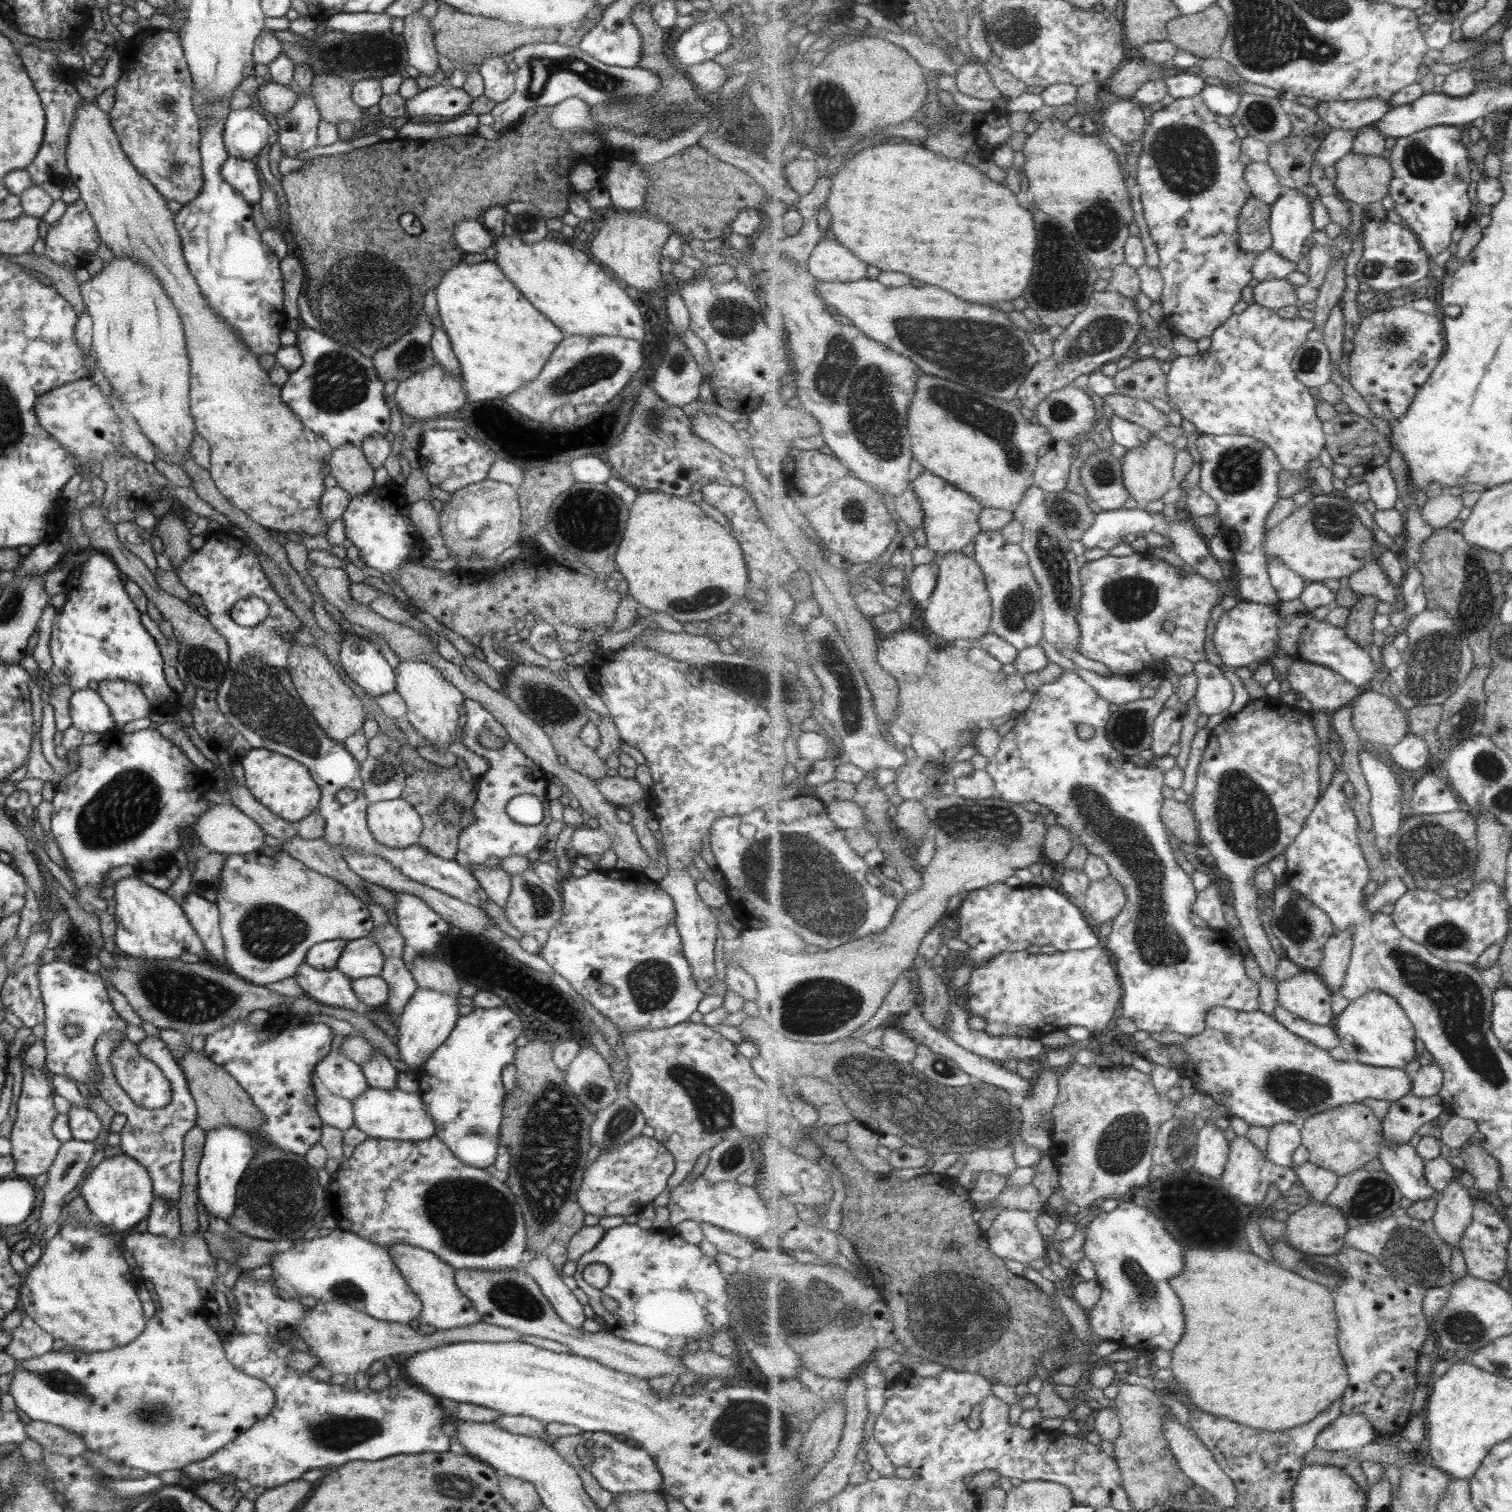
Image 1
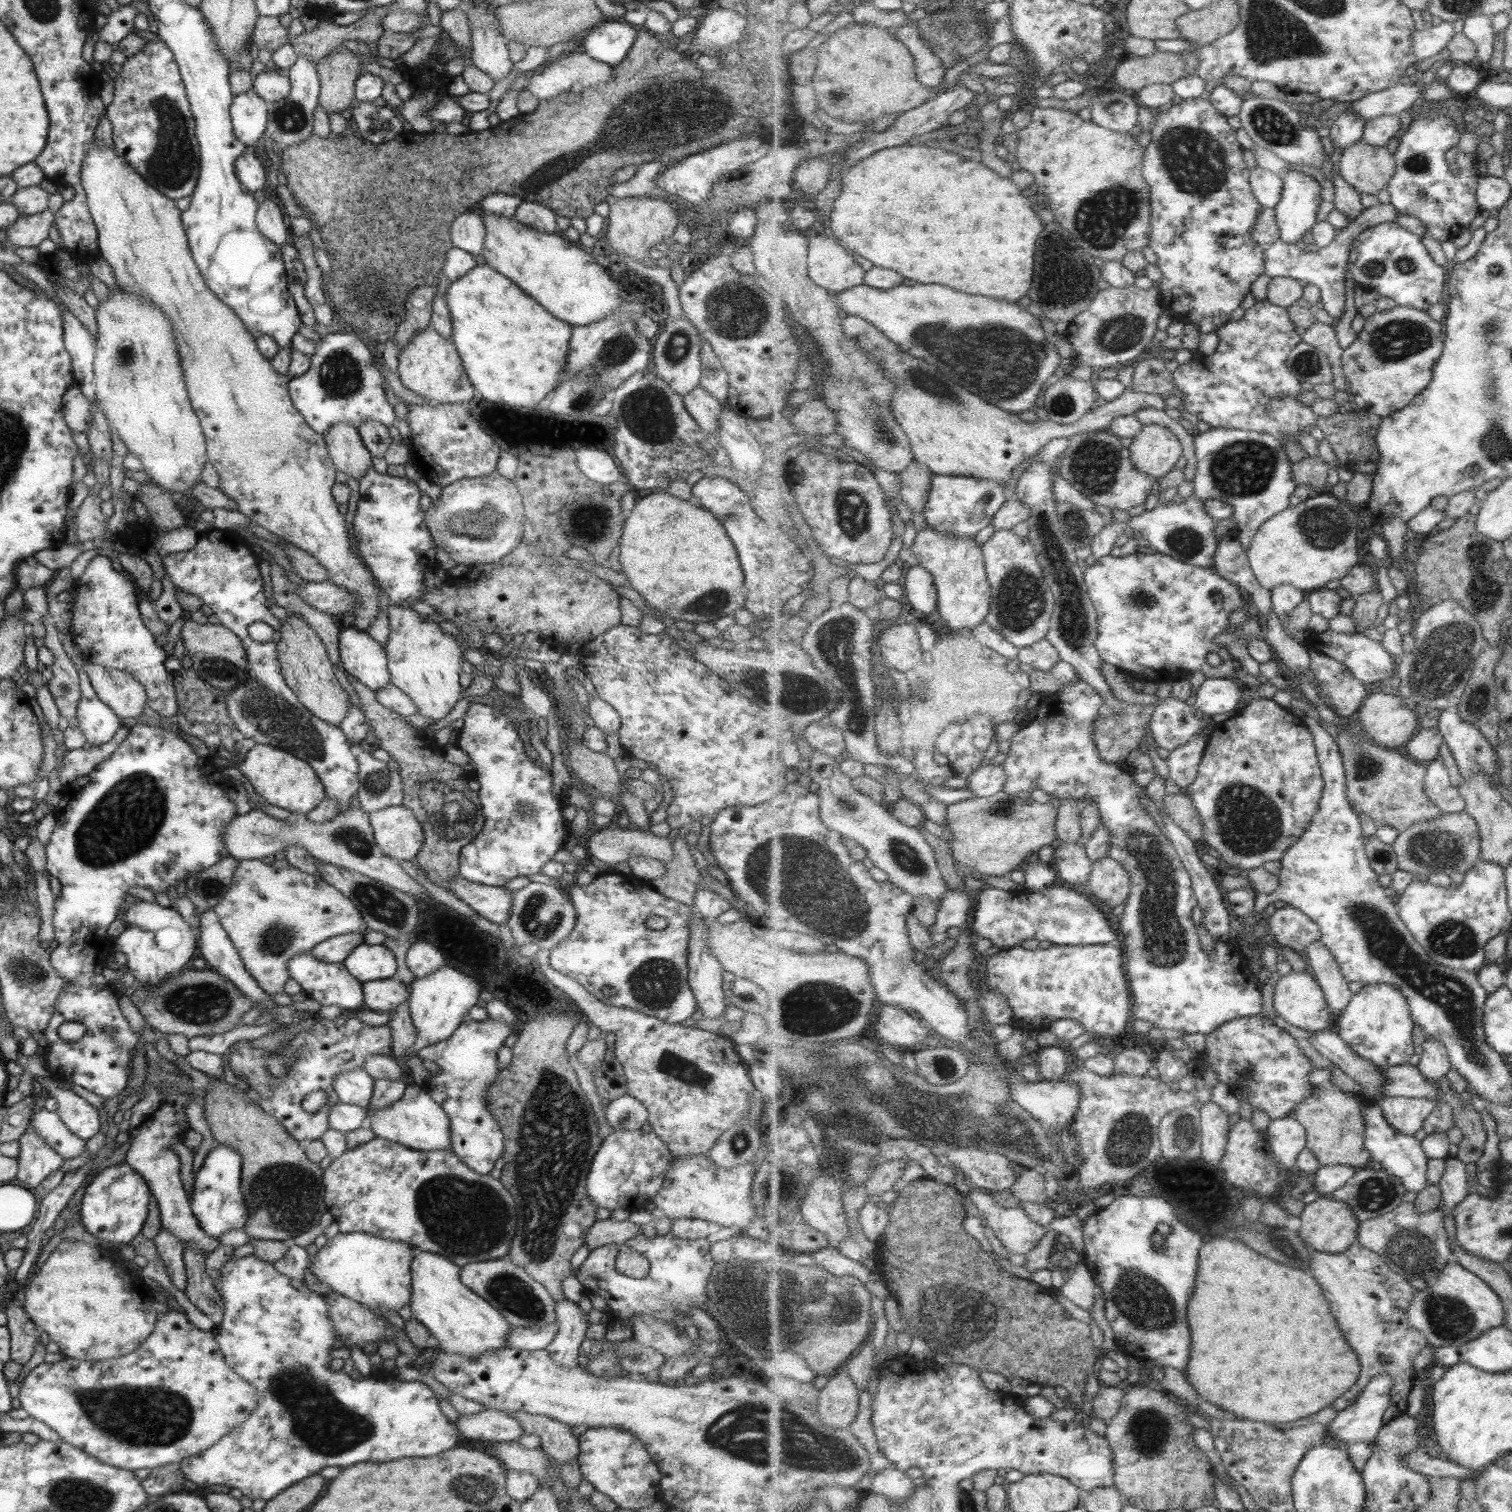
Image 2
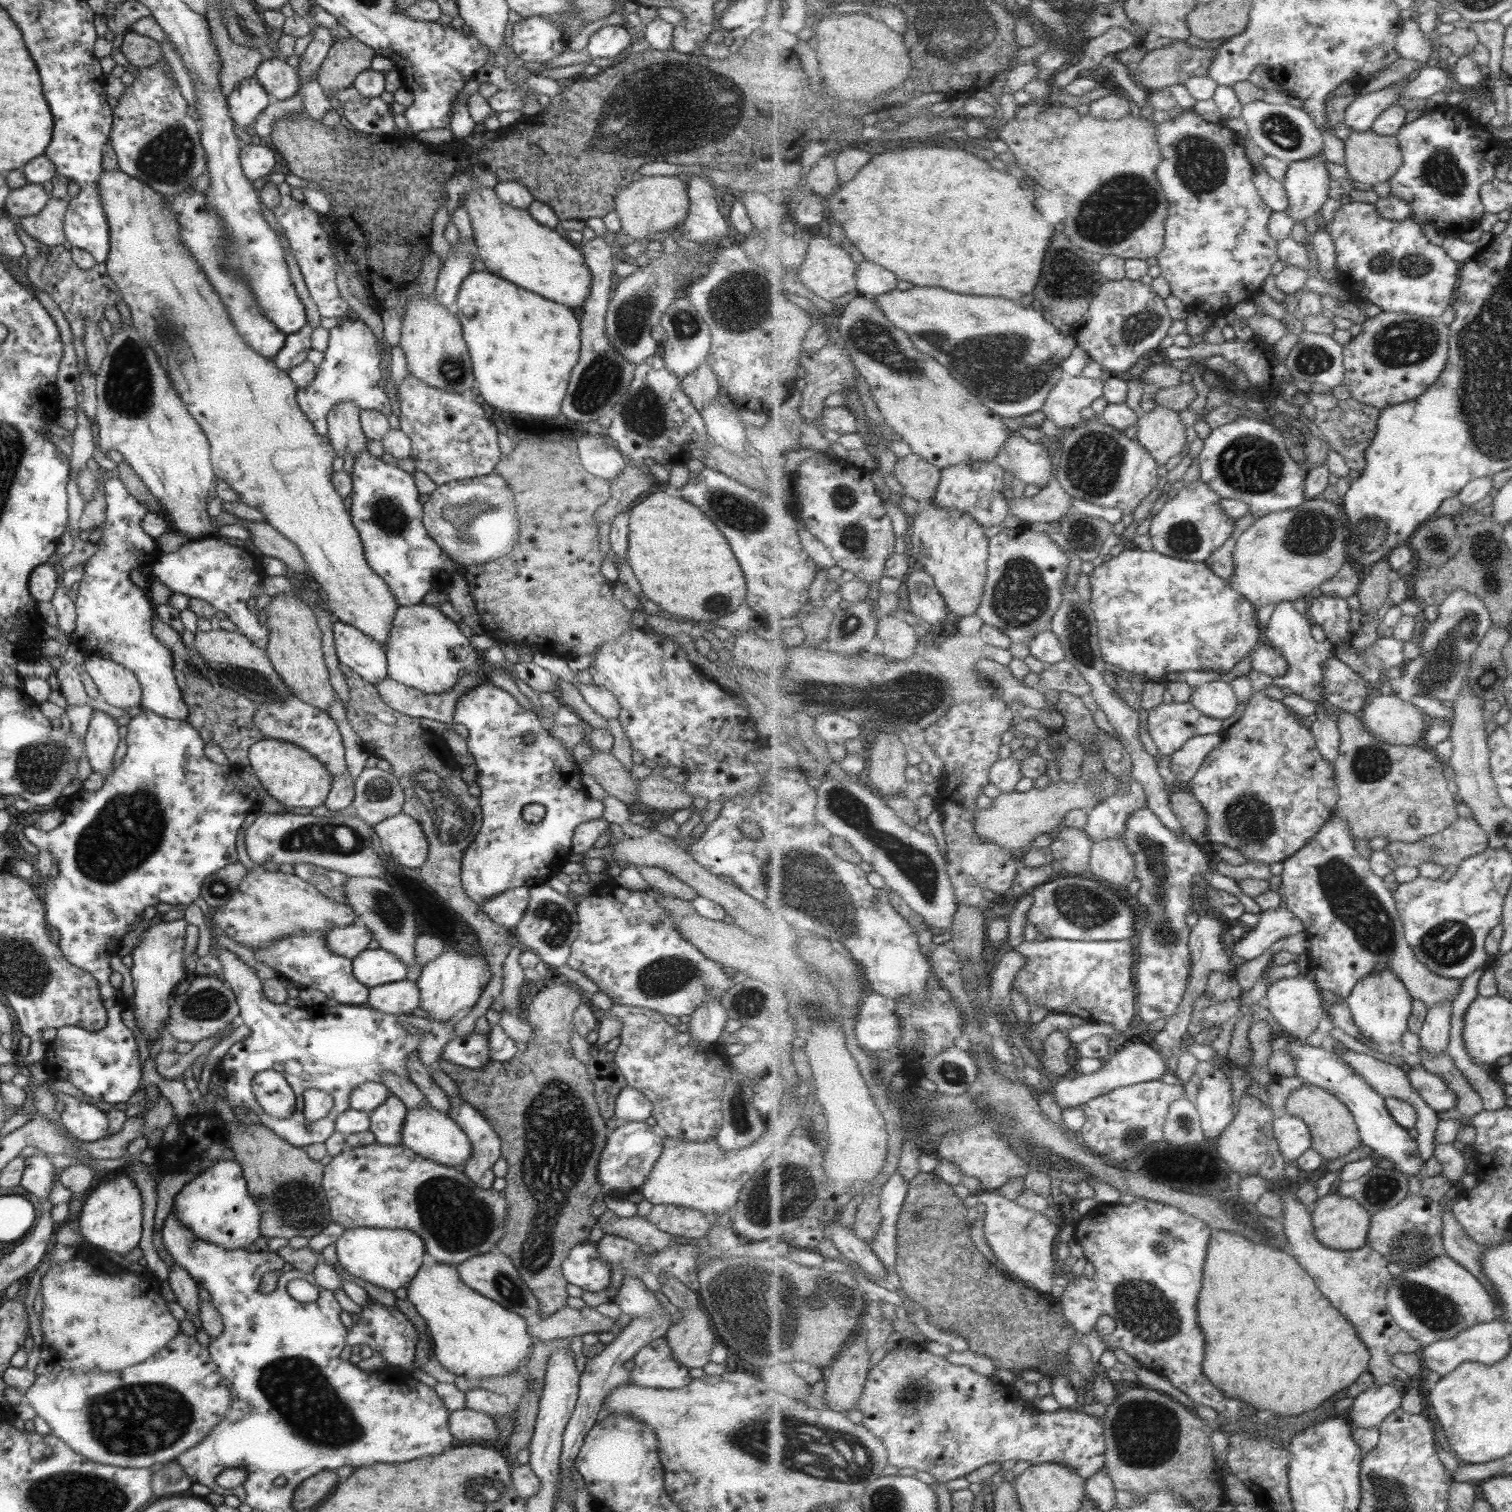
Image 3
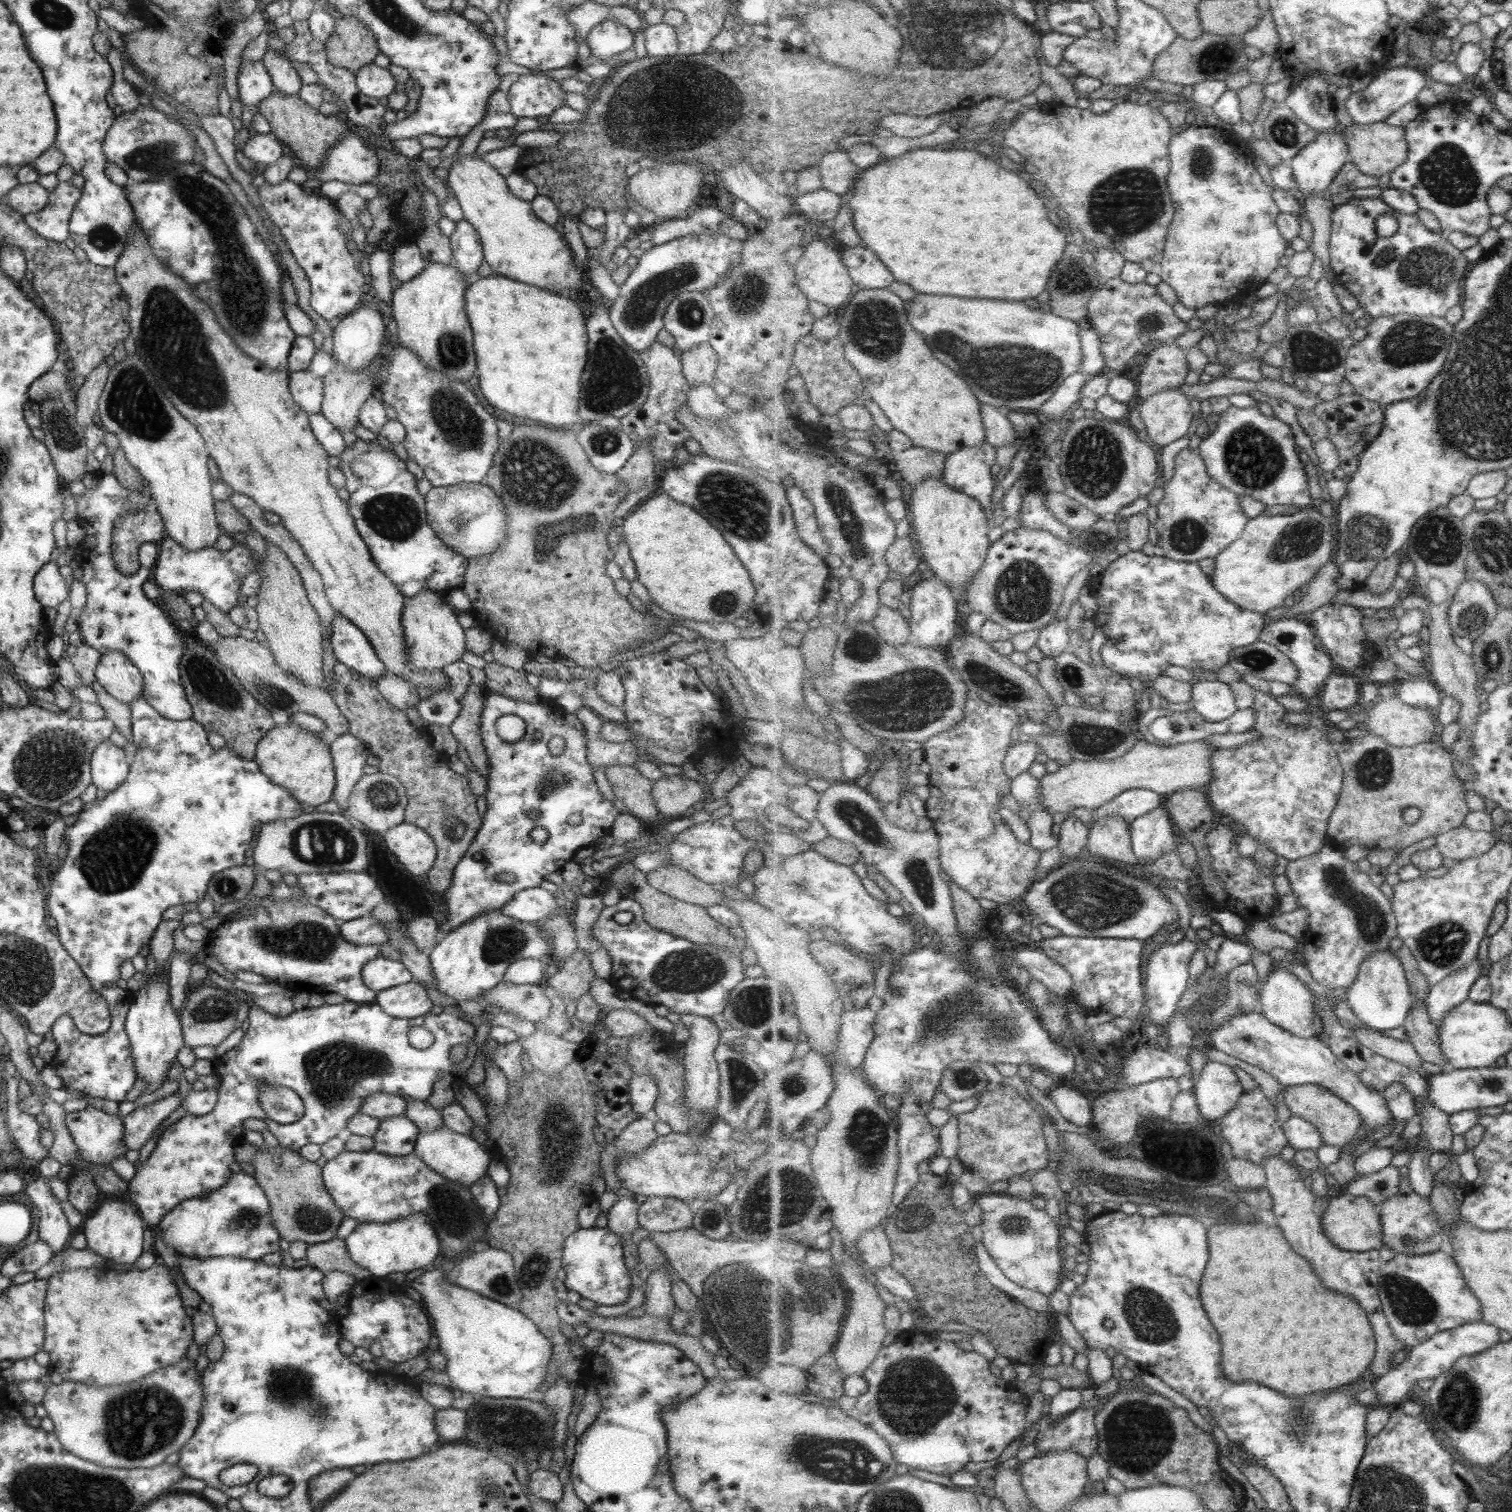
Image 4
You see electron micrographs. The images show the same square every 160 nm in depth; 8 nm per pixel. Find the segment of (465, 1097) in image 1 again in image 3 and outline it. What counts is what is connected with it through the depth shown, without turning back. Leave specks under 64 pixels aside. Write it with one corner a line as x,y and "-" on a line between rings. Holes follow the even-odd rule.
471,1032
469,1036
452,1037
444,1045
439,1060
467,1069
481,1069
490,1062
487,1035
-
460,1095
448,1096
446,1115
469,1140
470,1153
463,1165
464,1175
478,1187
491,1187
494,1178
491,1166
500,1157
500,1140
491,1124

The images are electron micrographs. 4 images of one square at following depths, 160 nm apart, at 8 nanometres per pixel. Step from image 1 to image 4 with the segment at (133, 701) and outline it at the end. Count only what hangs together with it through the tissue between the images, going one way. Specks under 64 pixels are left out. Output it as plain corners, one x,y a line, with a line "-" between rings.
121,652
100,656
94,668
94,680
115,700
129,703
142,694
142,676

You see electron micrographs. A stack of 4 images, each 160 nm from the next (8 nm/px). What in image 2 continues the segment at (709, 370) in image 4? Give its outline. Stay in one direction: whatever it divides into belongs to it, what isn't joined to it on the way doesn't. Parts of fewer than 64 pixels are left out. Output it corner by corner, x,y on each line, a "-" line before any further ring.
696,386
691,392
682,396
682,403
689,416
703,432
713,436
718,434
717,417
722,408
715,397

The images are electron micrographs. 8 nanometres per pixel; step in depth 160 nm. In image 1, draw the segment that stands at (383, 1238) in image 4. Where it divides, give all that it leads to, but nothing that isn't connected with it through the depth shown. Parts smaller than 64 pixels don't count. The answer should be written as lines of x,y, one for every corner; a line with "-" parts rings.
334,1228
326,1236
297,1240
287,1250
273,1253
266,1265
271,1267
270,1285
277,1293
291,1299
311,1296
317,1303
345,1304
375,1320
407,1325
413,1318
419,1319
423,1308
395,1269
386,1247
352,1232

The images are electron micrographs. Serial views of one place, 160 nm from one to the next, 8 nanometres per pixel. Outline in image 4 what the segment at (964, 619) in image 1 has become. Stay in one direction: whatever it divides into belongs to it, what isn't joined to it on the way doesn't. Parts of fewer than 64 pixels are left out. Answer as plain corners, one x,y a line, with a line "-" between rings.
928,478
913,486
909,519
914,528
912,534
917,537
919,553
936,578
949,586
962,606
967,605
969,583
986,563
989,548
992,547
989,540
991,520
988,516
989,512
983,509
979,500
967,492
951,488
942,479

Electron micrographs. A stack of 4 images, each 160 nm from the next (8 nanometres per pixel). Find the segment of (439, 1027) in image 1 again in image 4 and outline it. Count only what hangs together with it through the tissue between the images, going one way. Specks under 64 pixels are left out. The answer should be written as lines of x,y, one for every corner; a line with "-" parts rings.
498,910
486,912
477,918
467,920
461,926
448,931
444,937
428,952
432,980
435,990
456,1003
460,1000
477,1001
483,993
503,982
502,976
512,962
519,959
539,959
546,964
549,961
549,946
546,936
540,932
539,923
523,923
503,916

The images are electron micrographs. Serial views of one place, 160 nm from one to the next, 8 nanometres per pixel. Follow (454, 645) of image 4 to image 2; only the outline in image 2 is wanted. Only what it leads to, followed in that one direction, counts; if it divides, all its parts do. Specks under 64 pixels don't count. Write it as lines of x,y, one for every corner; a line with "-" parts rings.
389,604
387,614
390,631
383,651
390,683
411,699
419,716
431,722
445,718
455,702
463,698
465,688
457,681
457,671
465,661
464,648
459,647
451,635
443,633
437,623
426,620
409,607

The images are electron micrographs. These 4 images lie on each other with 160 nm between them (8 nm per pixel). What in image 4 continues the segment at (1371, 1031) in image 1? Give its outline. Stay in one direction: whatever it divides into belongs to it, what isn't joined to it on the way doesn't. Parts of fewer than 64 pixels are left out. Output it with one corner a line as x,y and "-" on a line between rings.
1388,950
1376,952
1360,966
1360,975
1349,988
1348,1006
1356,1017
1375,1032
1404,1027
1412,1011
1414,997
1408,976
1398,953

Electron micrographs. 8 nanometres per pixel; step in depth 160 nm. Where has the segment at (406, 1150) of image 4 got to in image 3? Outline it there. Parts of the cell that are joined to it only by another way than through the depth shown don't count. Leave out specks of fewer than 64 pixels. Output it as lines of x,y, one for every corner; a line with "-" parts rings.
389,1093
370,1113
369,1130
374,1140
384,1145
401,1145
401,1126
406,1106
400,1098

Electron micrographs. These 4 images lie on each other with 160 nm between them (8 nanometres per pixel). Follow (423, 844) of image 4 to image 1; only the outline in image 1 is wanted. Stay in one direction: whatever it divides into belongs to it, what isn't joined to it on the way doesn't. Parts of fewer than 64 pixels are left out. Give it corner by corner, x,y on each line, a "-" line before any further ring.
396,798
369,803
365,811
368,831
379,844
405,848
417,842
422,822
408,802

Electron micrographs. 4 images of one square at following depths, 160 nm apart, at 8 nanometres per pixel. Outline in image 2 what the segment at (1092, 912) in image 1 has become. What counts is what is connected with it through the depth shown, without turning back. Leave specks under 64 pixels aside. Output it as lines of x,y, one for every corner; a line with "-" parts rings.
1111,856
1095,860
1088,884
1090,894
1097,902
1109,908
1121,906
1132,891
1132,877
1128,869

